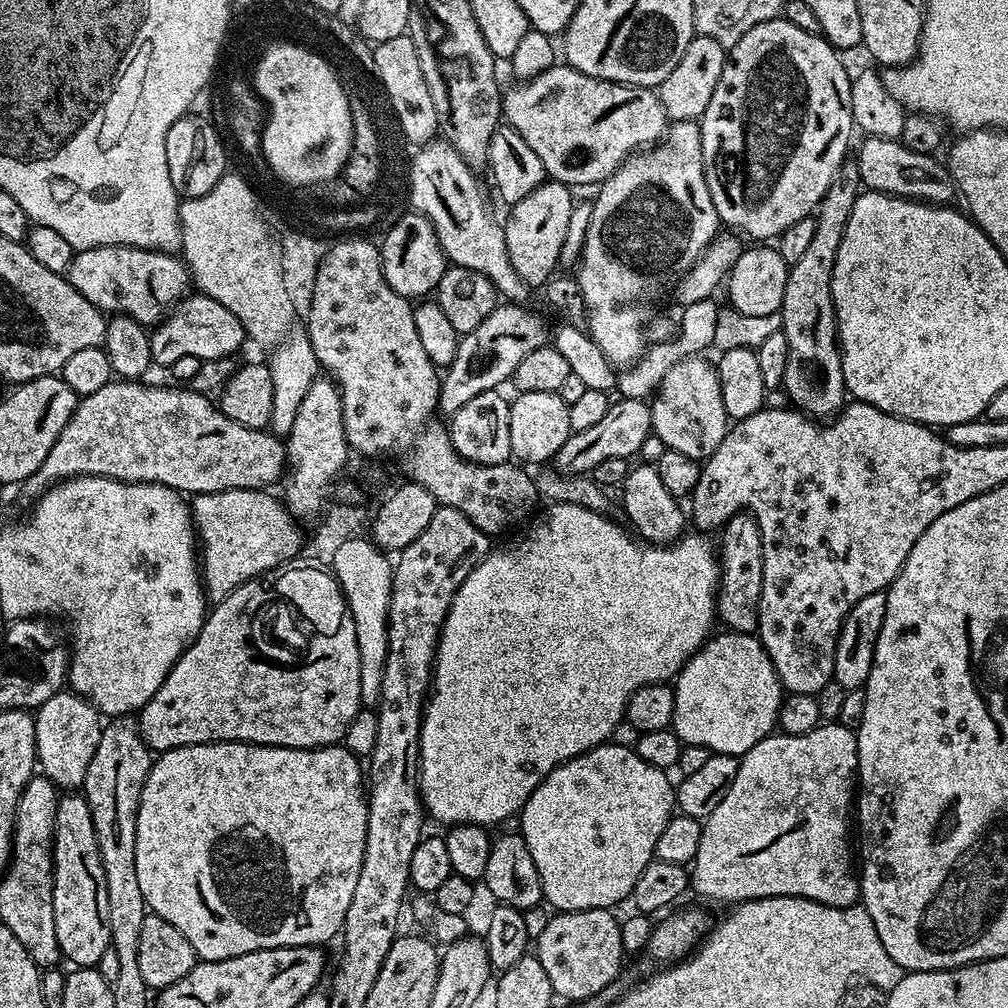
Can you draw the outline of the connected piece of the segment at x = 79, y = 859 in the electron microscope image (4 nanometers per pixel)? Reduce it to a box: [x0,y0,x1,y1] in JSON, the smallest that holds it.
[52,794,112,968]

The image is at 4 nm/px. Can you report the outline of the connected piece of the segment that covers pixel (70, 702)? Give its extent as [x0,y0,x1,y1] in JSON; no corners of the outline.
[34,690,101,790]

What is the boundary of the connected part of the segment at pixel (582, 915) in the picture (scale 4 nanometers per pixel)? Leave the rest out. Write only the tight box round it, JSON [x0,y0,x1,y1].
[534,908,626,1002]

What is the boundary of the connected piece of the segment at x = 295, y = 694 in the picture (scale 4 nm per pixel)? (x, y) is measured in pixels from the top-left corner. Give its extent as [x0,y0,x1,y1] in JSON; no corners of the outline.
[138,558,362,753]

